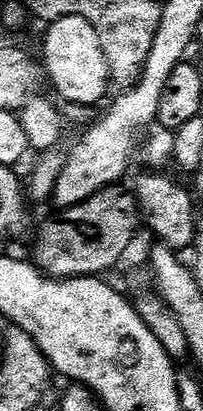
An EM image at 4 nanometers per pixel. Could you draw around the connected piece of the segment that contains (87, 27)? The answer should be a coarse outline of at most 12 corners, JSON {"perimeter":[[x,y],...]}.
{"perimeter":[[83,17],[48,24],[43,71],[65,103],[111,87],[99,33]]}

